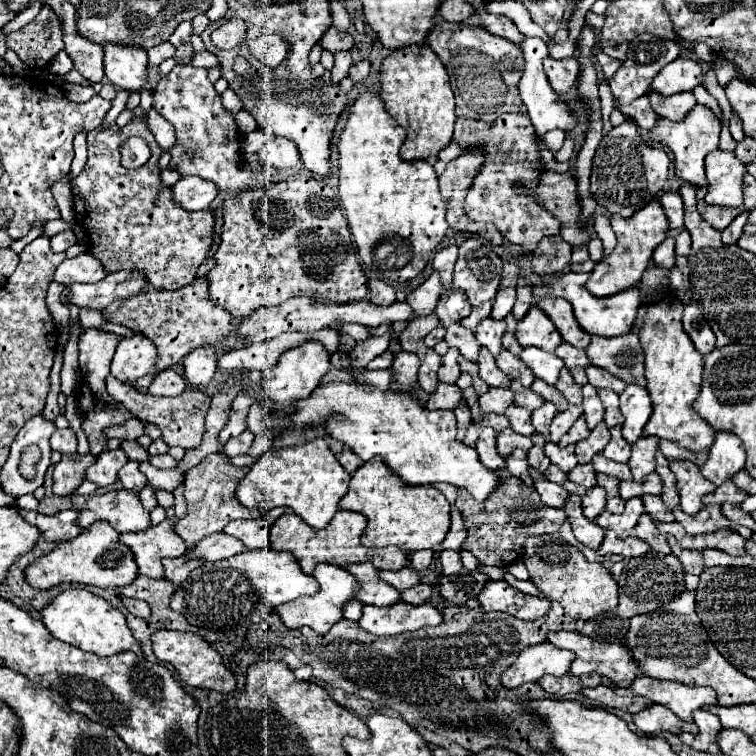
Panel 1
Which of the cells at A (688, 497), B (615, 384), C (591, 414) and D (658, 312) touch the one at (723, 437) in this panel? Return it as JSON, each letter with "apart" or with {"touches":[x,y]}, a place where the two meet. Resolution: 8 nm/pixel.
{"A":{"touches":[707,478]},"B":"apart","C":"apart","D":{"touches":[713,440]}}

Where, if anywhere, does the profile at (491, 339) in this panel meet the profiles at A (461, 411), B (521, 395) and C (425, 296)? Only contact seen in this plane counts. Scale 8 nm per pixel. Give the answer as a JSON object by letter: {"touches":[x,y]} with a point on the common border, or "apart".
{"A":"apart","B":"apart","C":"apart"}

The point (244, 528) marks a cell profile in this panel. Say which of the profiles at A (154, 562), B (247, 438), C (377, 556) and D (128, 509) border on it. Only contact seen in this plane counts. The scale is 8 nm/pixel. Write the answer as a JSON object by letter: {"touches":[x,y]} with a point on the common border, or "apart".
{"A":"apart","B":"apart","C":{"touches":[268,536]},"D":"apart"}

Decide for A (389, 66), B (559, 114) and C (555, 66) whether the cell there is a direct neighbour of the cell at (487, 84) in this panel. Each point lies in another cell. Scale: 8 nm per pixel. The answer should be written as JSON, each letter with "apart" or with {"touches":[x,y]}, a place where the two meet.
{"A":{"touches":[447,74]},"B":{"touches":[520,78]},"C":"apart"}

